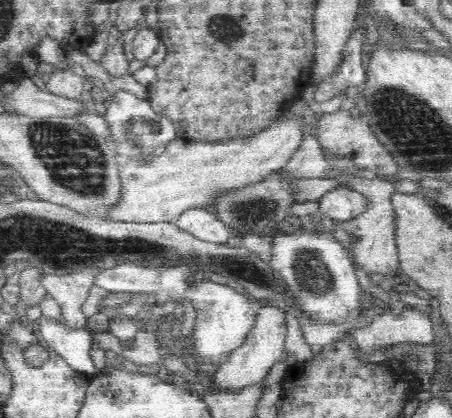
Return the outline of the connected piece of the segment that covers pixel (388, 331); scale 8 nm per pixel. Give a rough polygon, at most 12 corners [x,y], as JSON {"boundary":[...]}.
{"boundary":[[427,311],[385,312],[353,341],[365,354],[399,342],[434,341]]}

